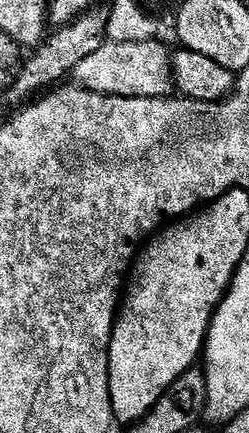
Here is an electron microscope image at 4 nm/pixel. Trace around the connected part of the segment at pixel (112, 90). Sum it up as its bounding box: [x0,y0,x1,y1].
[72,38,172,100]

